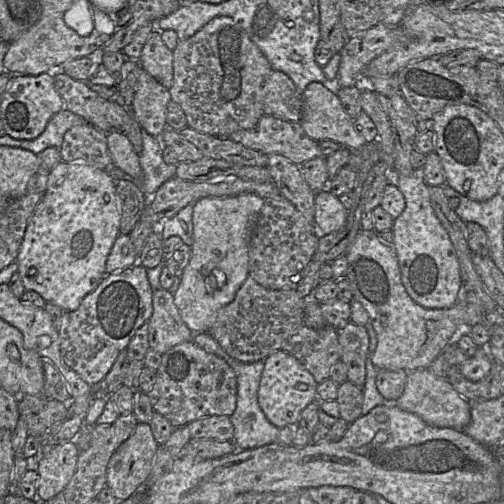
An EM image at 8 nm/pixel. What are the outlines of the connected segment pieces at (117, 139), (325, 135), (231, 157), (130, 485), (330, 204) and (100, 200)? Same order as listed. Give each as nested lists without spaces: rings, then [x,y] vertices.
[[[118,131],[107,133],[107,146],[112,158],[112,165],[134,181],[140,182],[143,170],[139,162],[139,154],[124,133]]]
[[[319,82],[310,83],[303,92],[303,117],[301,125],[306,134],[317,142],[331,140],[348,149],[361,149],[368,142],[356,130],[354,120],[344,111],[336,95]]]
[[[190,127],[181,129],[178,133],[194,144],[205,157],[225,160],[236,165],[267,167],[266,154],[247,148],[230,138],[218,138]]]
[[[138,423],[107,466],[107,487],[119,501],[145,489],[159,444],[150,425]]]
[[[328,191],[316,193],[314,226],[320,235],[339,231],[345,225],[347,216],[348,210],[338,197]]]
[[[61,161],[50,171],[45,194],[28,221],[22,244],[16,258],[18,262],[18,272],[24,288],[26,290],[38,292],[47,303],[52,303],[60,307],[64,312],[77,310],[85,296],[95,290],[106,276],[106,261],[117,236],[120,234],[120,225],[121,200],[116,191],[116,181],[110,175],[109,171],[107,169],[93,167],[84,162]]]

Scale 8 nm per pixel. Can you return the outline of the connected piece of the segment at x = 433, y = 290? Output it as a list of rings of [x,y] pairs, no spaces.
[[[414,170],[410,176],[398,175],[398,189],[405,198],[405,209],[394,219],[391,231],[406,292],[415,303],[426,309],[451,308],[459,301],[462,285],[460,264],[449,235],[430,204],[429,186],[423,170]]]

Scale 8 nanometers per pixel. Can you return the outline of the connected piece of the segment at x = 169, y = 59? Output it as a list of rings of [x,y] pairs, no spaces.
[[[154,30],[140,56],[140,65],[168,90],[173,86],[174,54],[164,43],[161,31]]]

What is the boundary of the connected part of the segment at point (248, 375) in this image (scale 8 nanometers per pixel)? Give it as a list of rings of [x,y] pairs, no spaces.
[[[194,333],[192,341],[208,353],[224,359],[237,378],[236,409],[230,416],[234,427],[233,442],[238,450],[248,450],[278,442],[279,428],[268,421],[258,403],[258,389],[264,369],[264,361],[242,363],[230,357],[209,333]]]

